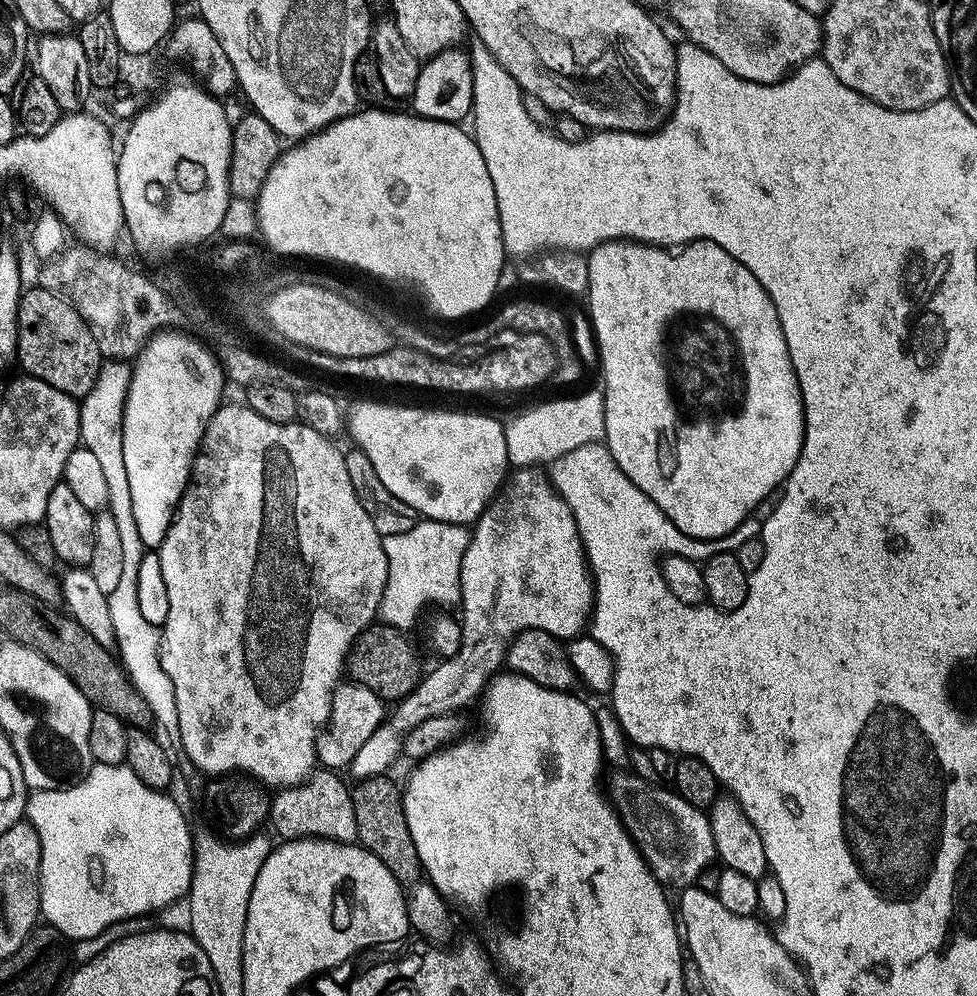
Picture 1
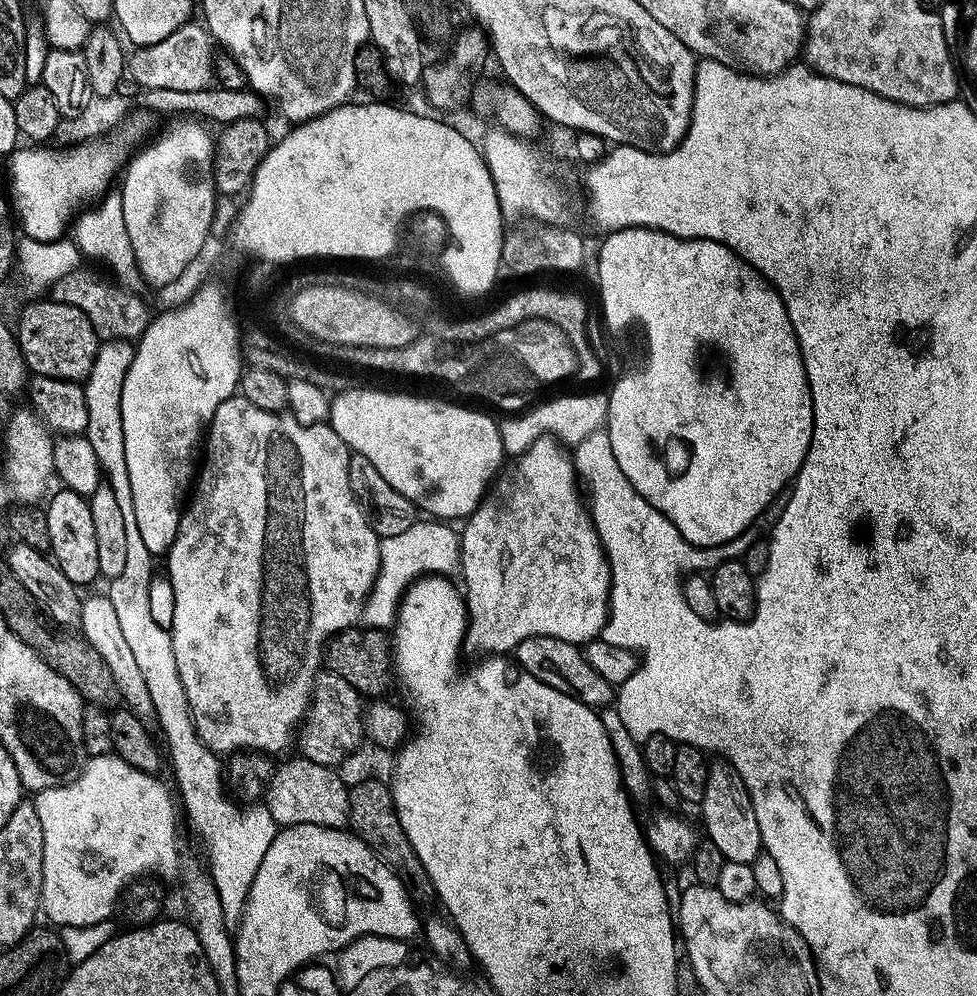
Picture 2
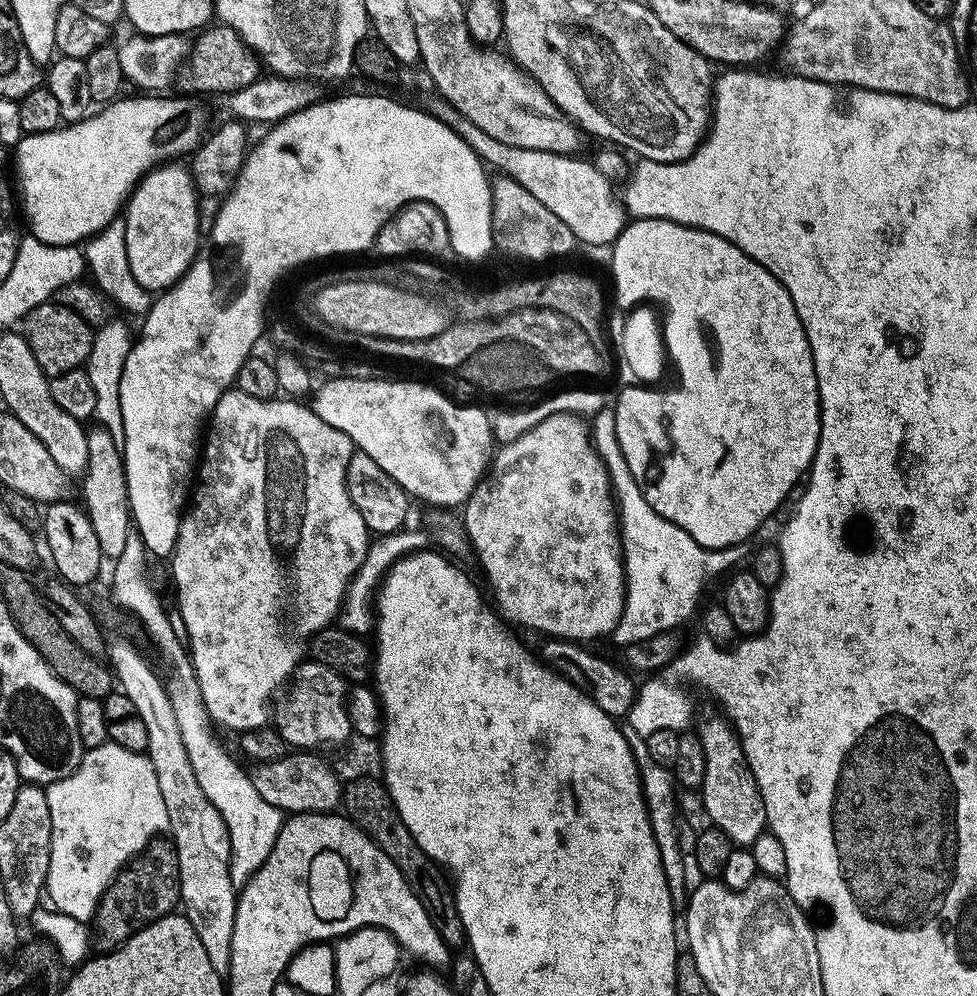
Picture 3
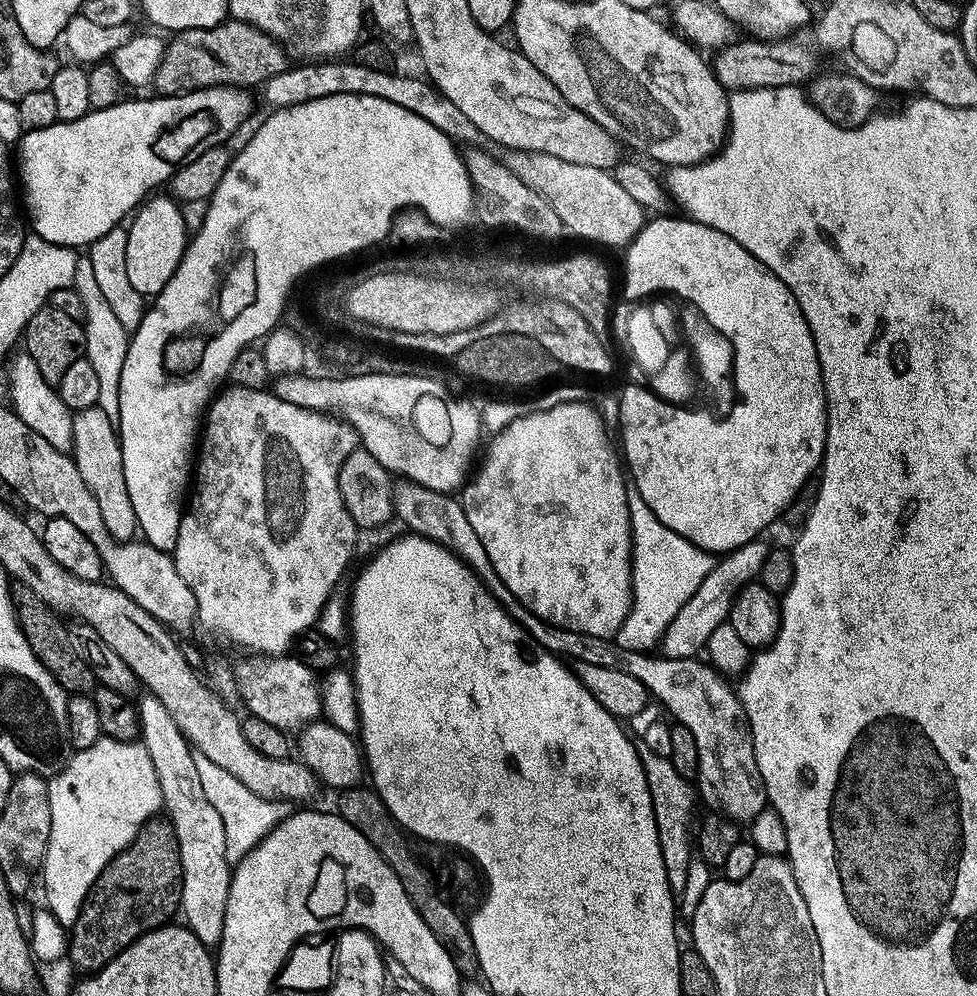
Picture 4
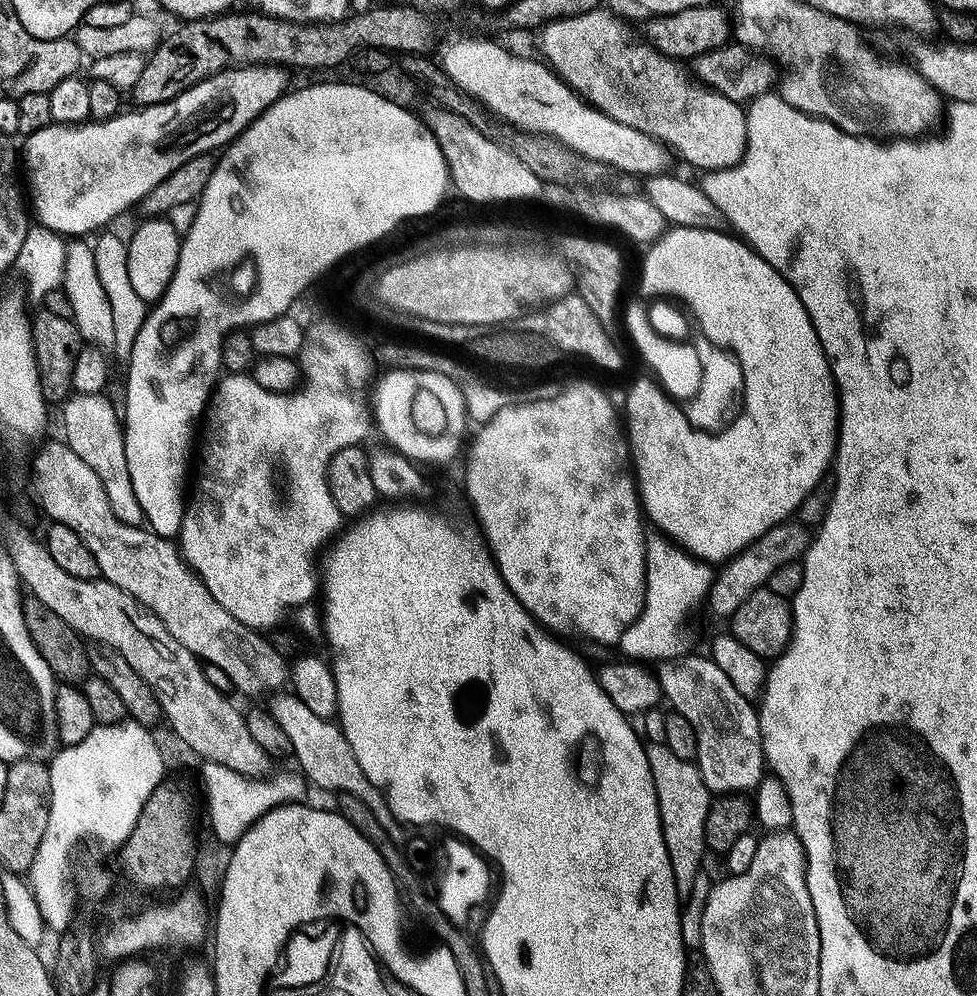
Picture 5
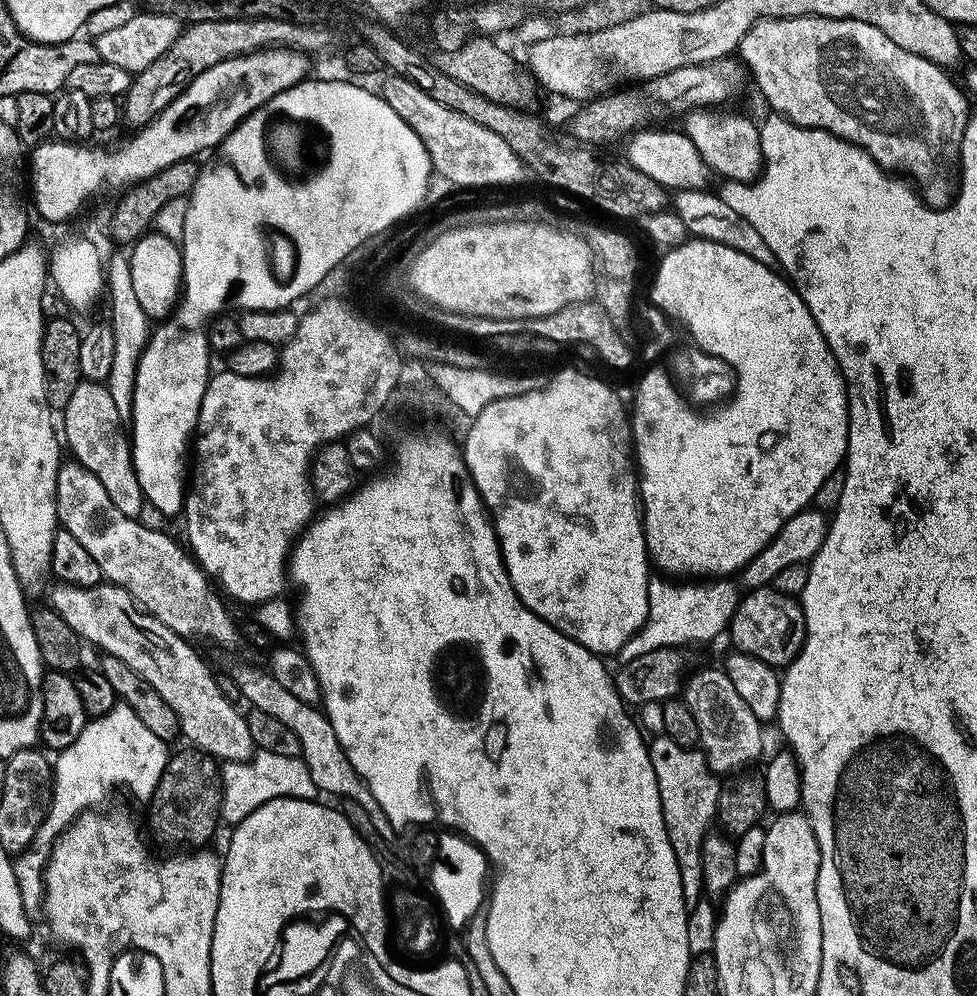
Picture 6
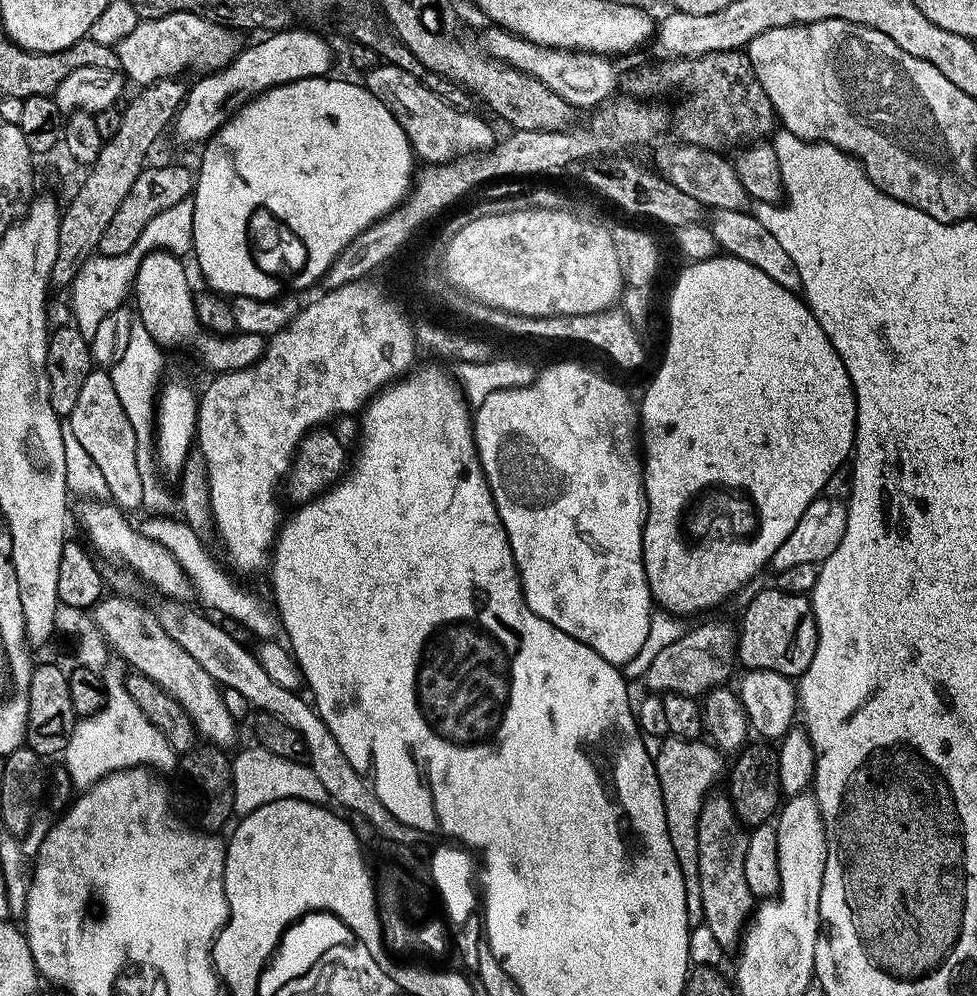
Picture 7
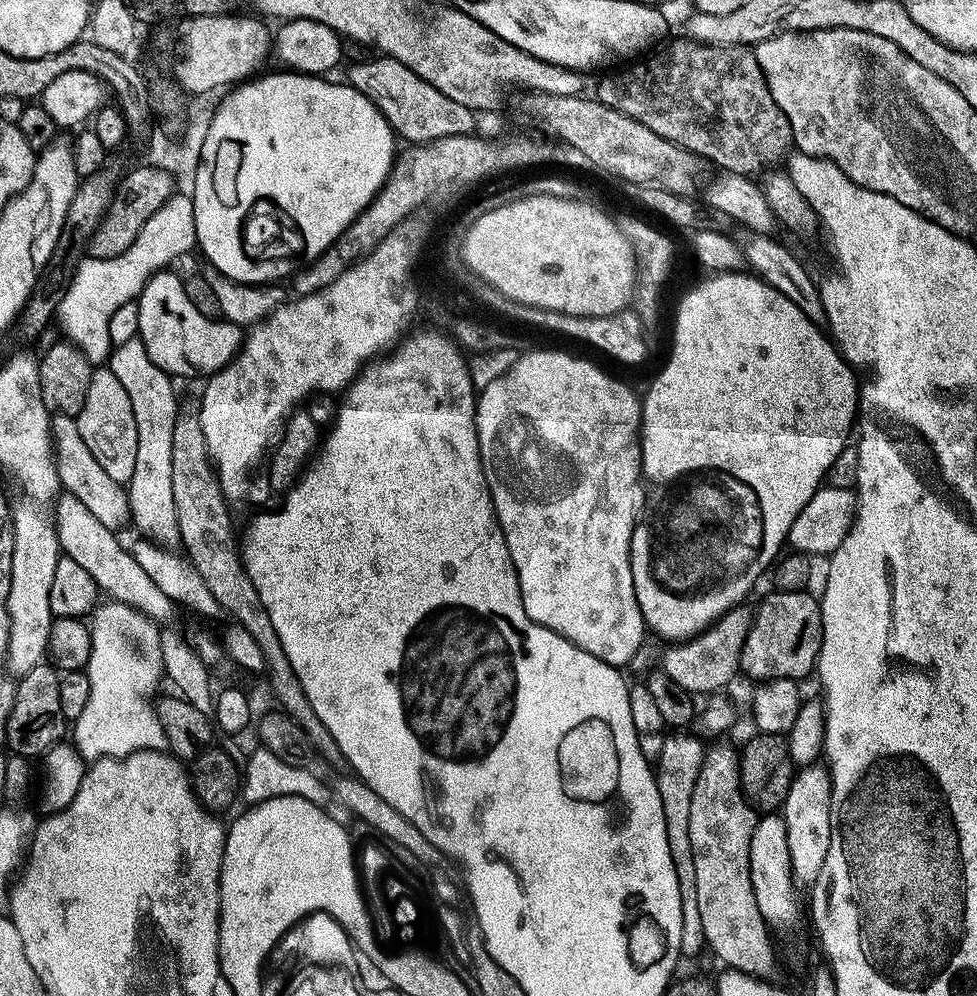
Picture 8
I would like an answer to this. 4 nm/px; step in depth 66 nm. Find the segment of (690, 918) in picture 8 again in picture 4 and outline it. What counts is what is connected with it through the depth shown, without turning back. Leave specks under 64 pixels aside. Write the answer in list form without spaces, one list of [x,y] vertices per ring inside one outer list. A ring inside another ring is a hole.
[[[641,743],[638,751],[646,782],[650,786],[650,798],[654,806],[654,822],[658,826],[658,842],[662,846],[662,862],[666,862],[666,878],[670,878],[670,890],[679,898],[685,893],[686,874],[689,873],[690,858],[694,851],[694,822],[692,815],[698,805],[698,792],[693,781],[687,780],[674,768],[671,756],[654,754]]]

